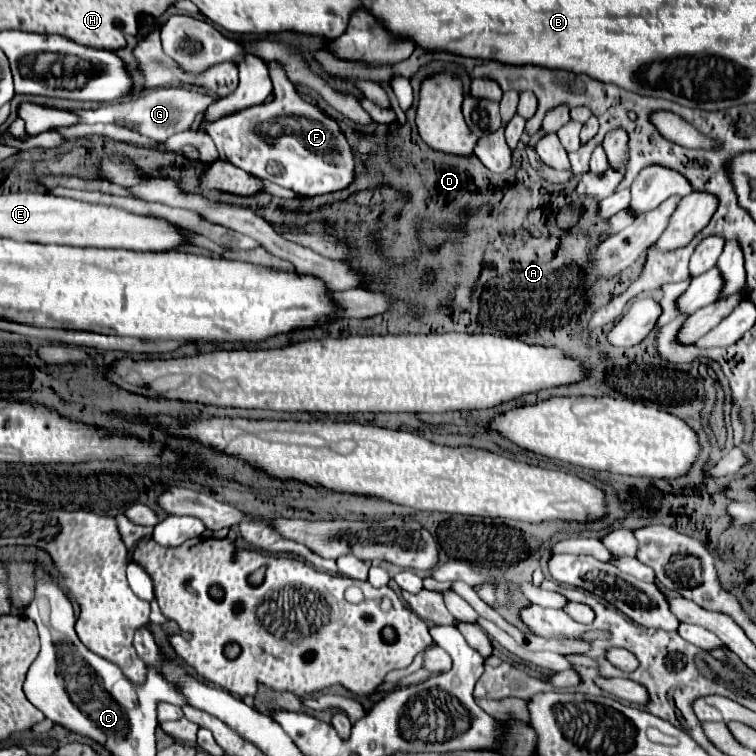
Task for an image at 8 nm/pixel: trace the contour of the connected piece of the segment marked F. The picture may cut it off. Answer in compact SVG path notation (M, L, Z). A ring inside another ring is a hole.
M270 62L267 66L274 83L274 99L270 103L222 117L218 121L218 129L208 131L218 147L220 159L226 159L260 179L292 189L304 197L348 189L356 177L356 161L346 135L332 117L324 115L316 105L298 95L278 62ZM276 119L278 137L268 137L268 133L264 133L264 125L272 125Z

